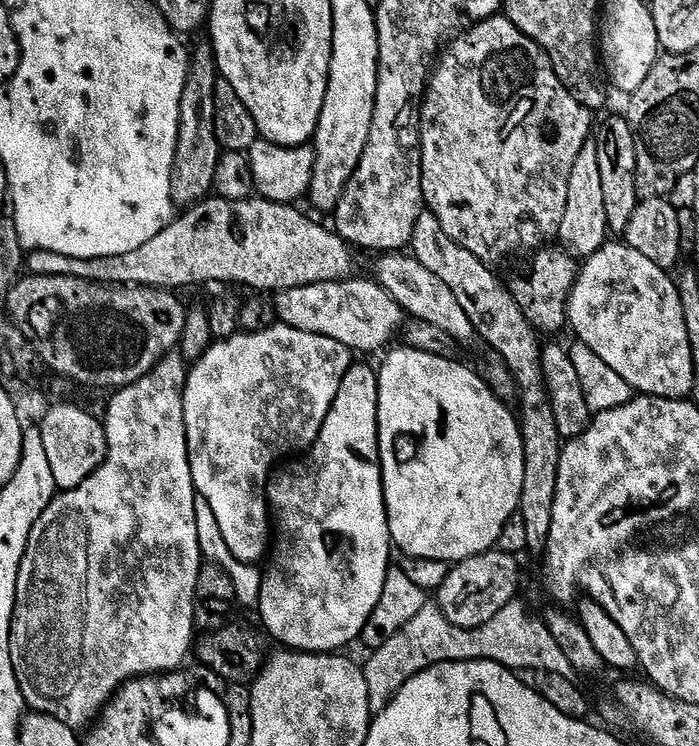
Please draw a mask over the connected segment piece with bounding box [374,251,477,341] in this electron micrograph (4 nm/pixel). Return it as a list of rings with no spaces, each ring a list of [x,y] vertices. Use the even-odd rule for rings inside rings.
[[[398,251],[377,255],[375,260],[376,283],[387,290],[394,302],[398,302],[398,306],[403,308],[411,319],[413,316],[414,319],[445,332],[452,340],[477,339],[474,322],[466,318],[466,310],[462,310],[458,298],[454,298],[454,290],[450,290],[450,286],[446,286],[446,282],[442,282],[438,274],[430,274],[430,270],[426,270],[426,266],[422,266],[422,262],[418,262],[415,256]]]

